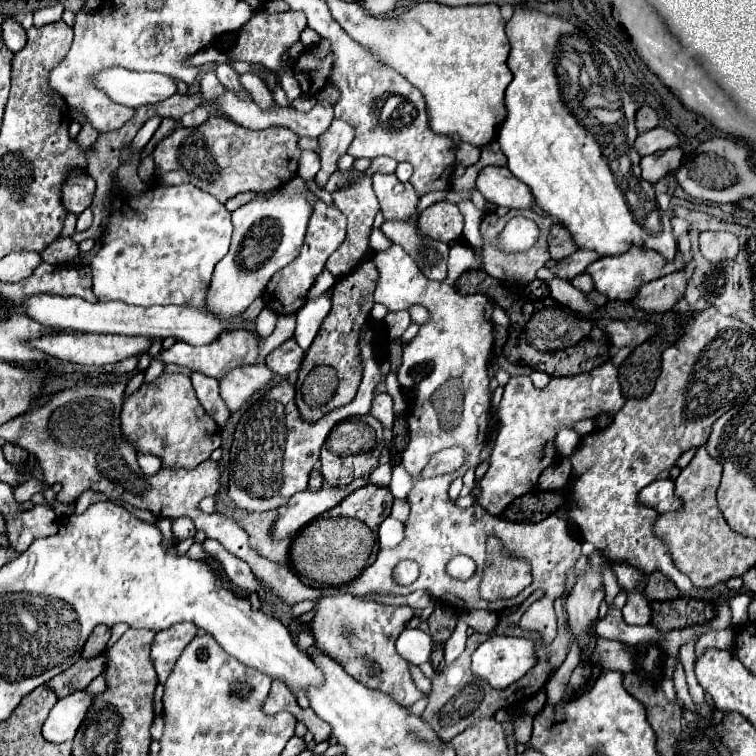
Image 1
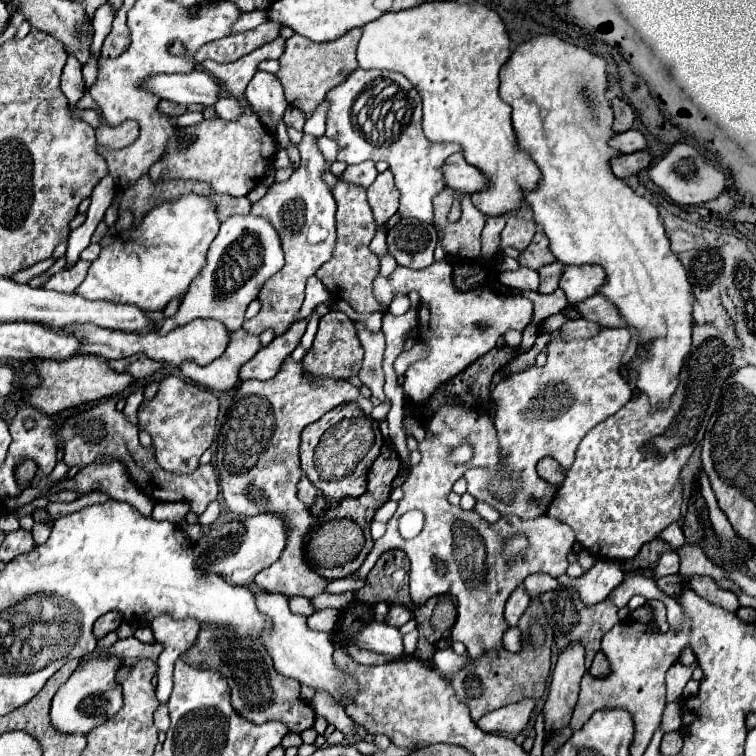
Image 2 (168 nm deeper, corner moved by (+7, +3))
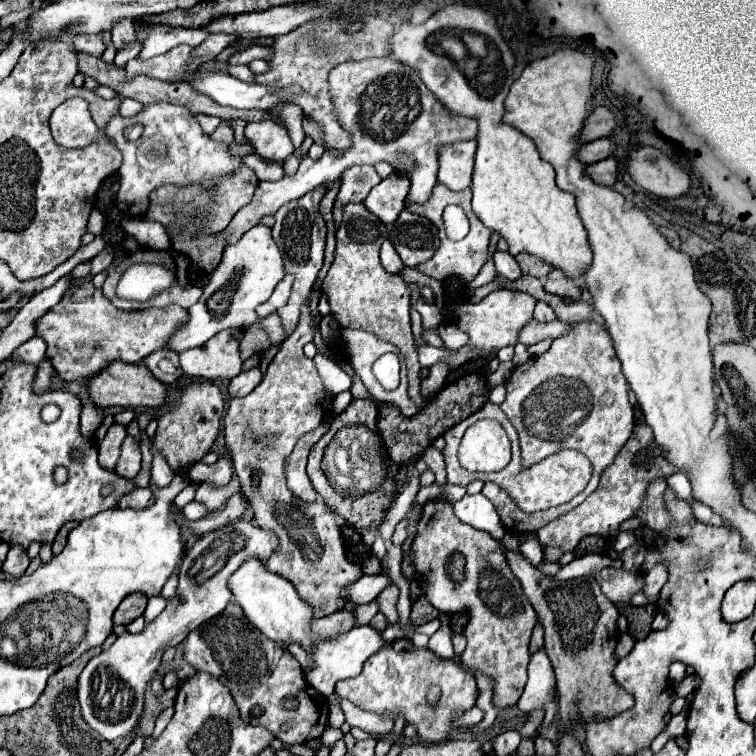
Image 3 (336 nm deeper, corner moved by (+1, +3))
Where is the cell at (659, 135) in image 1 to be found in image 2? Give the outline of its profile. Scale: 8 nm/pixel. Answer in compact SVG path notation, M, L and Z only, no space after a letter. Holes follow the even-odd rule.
M627 130L627 132L621 132L621 134L615 134L611 140L609 140L609 146L619 150L621 154L631 154L631 152L637 152L637 150L645 150L647 142L645 142L645 136L637 130Z

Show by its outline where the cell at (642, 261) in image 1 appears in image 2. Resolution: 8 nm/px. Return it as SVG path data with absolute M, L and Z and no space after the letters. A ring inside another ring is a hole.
M563 266L559 288L565 292L569 304L577 304L597 292L605 282L605 272L599 266Z

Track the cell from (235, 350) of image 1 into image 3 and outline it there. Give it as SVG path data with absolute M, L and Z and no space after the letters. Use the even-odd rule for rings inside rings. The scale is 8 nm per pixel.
M91 282L79 290L65 292L63 300L39 318L37 334L47 342L47 354L53 368L65 380L85 380L91 372L99 372L111 360L123 360L127 364L139 364L147 354L163 350L169 340L185 326L187 312L183 308L151 308L141 312L117 310L101 290L95 290Z

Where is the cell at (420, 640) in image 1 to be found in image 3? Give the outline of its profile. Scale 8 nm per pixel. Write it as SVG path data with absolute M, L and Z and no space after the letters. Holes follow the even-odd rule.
M355 626L351 628L349 632L341 634L341 636L335 636L335 638L329 638L329 640L321 640L317 646L315 646L315 652L311 654L313 658L313 670L309 672L307 676L307 682L317 690L321 692L323 696L331 694L333 688L335 688L335 682L337 680L343 680L343 678L351 678L351 676L357 676L363 668L363 662L379 652L381 648L385 646L385 640L381 636L379 630L375 630L373 626Z

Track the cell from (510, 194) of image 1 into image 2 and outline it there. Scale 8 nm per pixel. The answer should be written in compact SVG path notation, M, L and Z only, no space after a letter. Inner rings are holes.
M457 152L449 160L445 160L443 182L447 188L469 192L469 194L479 192L487 184L485 176L477 168L473 168L471 164L465 162L463 152Z

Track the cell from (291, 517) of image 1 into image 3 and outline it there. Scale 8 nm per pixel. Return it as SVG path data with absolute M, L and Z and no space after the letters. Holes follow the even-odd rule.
M243 518L197 538L195 546L189 548L187 556L183 558L183 566L179 570L177 596L181 600L169 600L165 612L157 620L149 622L141 634L121 634L109 650L87 662L87 666L79 674L77 698L81 716L87 726L109 742L127 736L127 732L135 728L135 720L139 720L145 686L151 682L155 670L159 668L163 650L175 648L187 636L187 632L223 612L227 604L233 602L233 594L227 584L231 574L247 558L257 558L261 564L265 564L267 558L277 550L277 546L279 540L273 532L263 530L261 526L251 524Z

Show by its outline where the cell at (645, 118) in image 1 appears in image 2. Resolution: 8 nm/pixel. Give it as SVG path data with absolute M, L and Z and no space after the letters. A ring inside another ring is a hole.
M613 98L613 100L611 100L611 108L613 108L613 116L615 116L613 130L615 130L615 132L629 130L631 124L633 124L633 120L635 120L633 108L631 108L625 100L619 100L619 98Z

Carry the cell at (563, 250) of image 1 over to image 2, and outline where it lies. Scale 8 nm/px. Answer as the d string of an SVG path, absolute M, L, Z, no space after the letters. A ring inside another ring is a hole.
M539 230L533 238L533 242L529 244L529 248L525 248L519 256L519 264L521 266L527 266L527 268L533 268L533 270L539 270L541 266L545 264L551 264L555 262L555 256L553 252L549 250L549 244L547 244L547 236Z

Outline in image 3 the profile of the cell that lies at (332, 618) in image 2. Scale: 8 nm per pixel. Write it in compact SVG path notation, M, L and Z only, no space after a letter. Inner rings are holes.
M371 602L371 604L365 604L365 606L355 606L355 608L353 608L355 626L365 626L377 612L379 612L377 602Z

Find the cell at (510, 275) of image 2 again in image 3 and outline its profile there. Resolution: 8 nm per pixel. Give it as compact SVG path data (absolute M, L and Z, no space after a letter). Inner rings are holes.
M495 252L493 254L493 260L495 260L495 268L497 268L497 274L505 280L519 280L523 276L523 270L519 268L517 260L509 256L509 252Z

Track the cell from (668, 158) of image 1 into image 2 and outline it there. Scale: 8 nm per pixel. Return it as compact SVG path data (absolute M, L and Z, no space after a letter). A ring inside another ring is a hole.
M633 152L633 154L625 154L625 156L617 156L611 160L611 170L617 178L625 180L627 176L637 174L641 168L649 166L651 156L647 152Z

